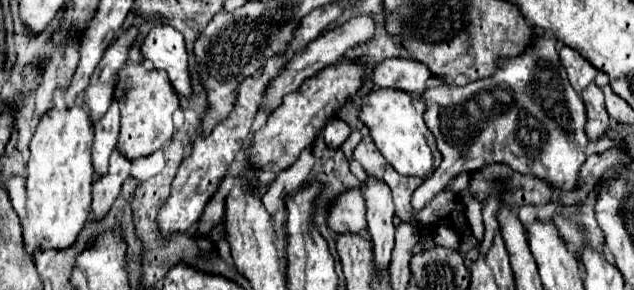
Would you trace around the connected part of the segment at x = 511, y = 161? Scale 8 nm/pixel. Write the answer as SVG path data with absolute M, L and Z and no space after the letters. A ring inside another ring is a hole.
M535 30L535 44L515 60L503 60L495 76L487 76L463 88L437 86L423 92L427 128L437 140L443 162L413 192L413 206L421 210L437 192L461 172L473 172L483 164L507 164L521 174L535 174L549 180L553 188L571 190L577 184L579 168L585 162L585 104L571 88L559 60L555 36Z

